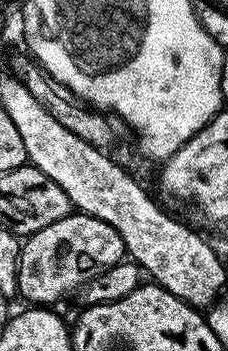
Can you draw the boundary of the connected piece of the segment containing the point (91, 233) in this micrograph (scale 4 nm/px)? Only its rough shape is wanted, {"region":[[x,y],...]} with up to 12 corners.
{"region":[[76,211],[22,242],[18,294],[55,305],[126,256]]}

